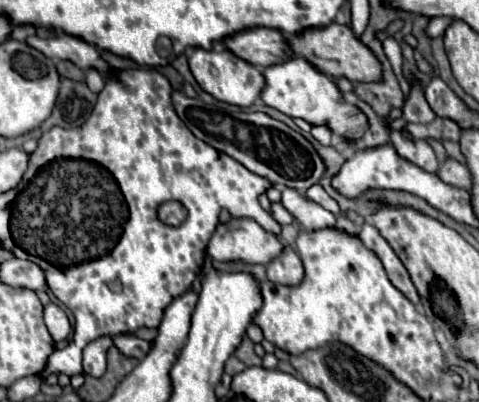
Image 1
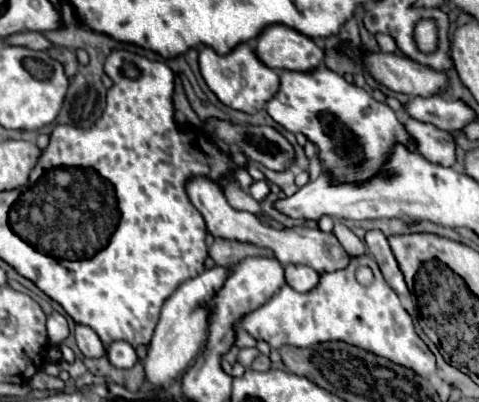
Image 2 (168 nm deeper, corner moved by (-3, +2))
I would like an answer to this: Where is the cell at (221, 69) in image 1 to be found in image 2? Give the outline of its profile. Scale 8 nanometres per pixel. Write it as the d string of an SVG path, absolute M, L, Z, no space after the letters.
M253 41L245 43L247 47L238 46L227 55L219 55L215 49L205 47L199 53L199 67L205 83L209 89L219 97L221 103L225 103L231 109L243 111L243 113L257 113L265 107L265 103L277 93L279 89L279 75L267 67L255 53L255 47L251 45Z

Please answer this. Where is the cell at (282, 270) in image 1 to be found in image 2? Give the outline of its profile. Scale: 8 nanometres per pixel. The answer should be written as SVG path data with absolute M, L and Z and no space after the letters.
M285 265L285 279L299 293L307 293L317 287L319 273L307 265Z

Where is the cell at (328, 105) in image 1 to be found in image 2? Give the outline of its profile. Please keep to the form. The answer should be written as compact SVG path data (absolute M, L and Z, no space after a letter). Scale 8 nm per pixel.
M327 67L309 73L283 71L281 89L267 103L267 113L275 123L291 133L303 133L317 147L319 163L333 185L359 183L375 177L391 159L395 145L405 145L411 153L417 153L417 141L407 133L393 109L375 101L365 89L347 83Z

